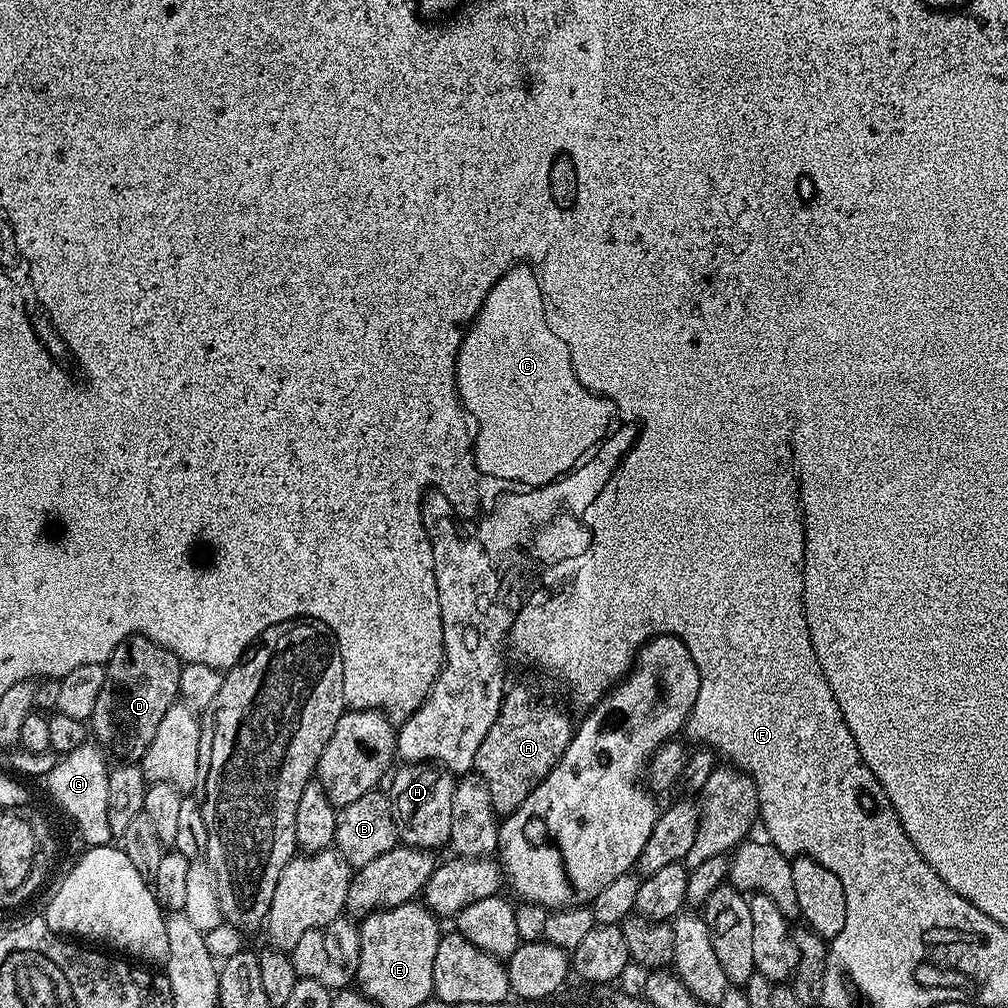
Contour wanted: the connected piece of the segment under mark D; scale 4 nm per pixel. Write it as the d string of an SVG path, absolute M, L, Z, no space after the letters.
M130 635L114 650L108 659L102 694L98 694L98 702L94 702L90 721L95 743L113 761L143 760L166 710L170 710L180 696L181 667L182 661L173 652L145 636Z

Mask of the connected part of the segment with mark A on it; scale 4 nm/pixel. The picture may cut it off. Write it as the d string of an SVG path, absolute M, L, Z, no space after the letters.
M516 684L504 693L498 718L494 726L486 730L478 754L474 772L490 790L492 809L497 817L514 814L522 802L540 785L542 778L550 774L558 758L572 741L574 720L564 712L559 712L552 704L543 704L524 684Z

